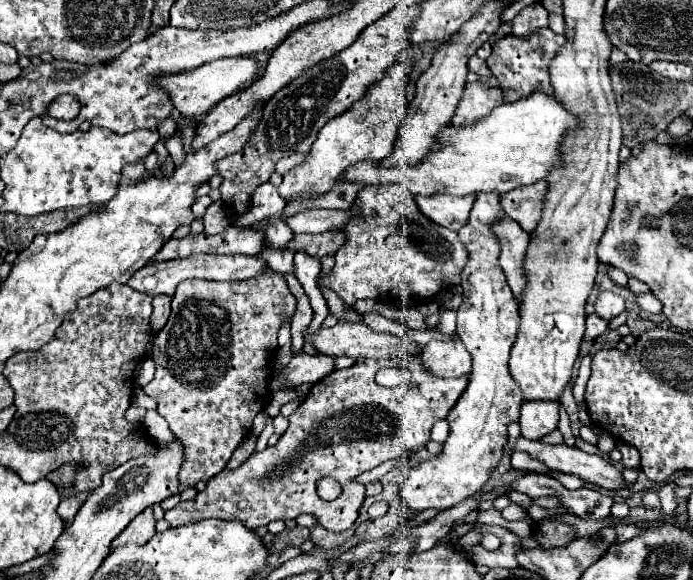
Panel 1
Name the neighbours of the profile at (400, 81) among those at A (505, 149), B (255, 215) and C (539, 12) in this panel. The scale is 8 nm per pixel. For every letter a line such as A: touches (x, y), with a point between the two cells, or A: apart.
A: touches (359, 162)
B: touches (280, 195)
C: apart

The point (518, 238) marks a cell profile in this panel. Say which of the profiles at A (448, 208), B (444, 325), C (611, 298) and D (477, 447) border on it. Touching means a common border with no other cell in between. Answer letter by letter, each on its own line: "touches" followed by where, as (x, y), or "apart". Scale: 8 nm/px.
A: apart
B: apart
C: apart
D: touches (499, 260)

